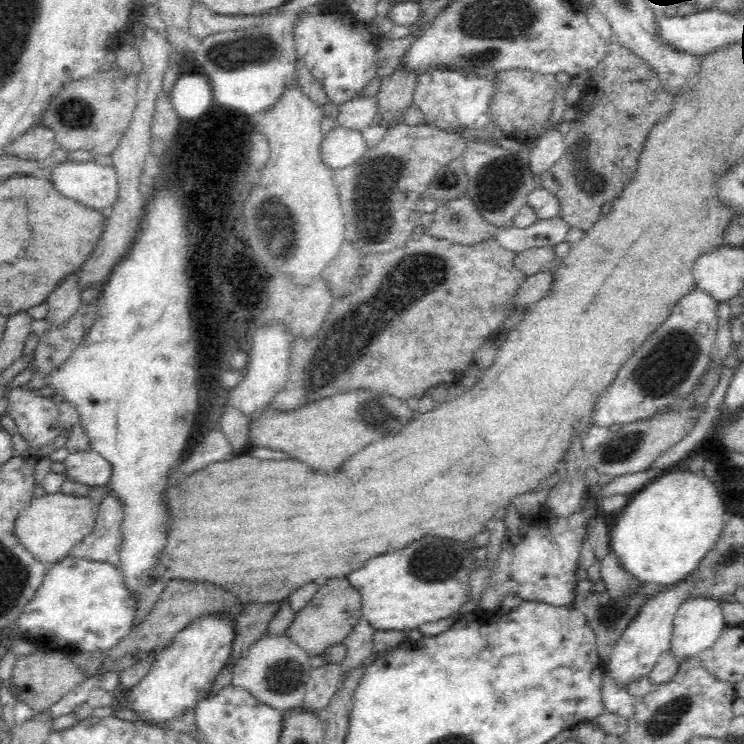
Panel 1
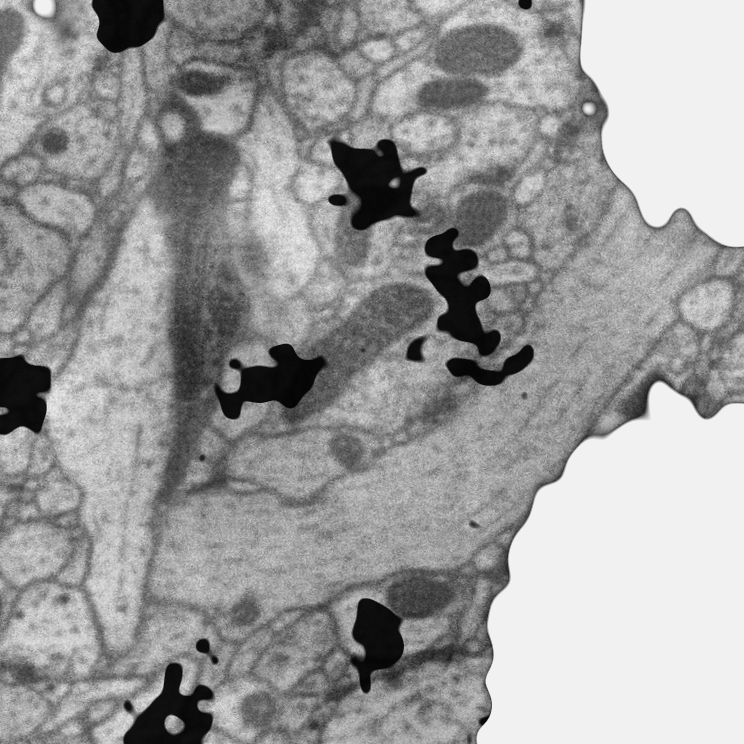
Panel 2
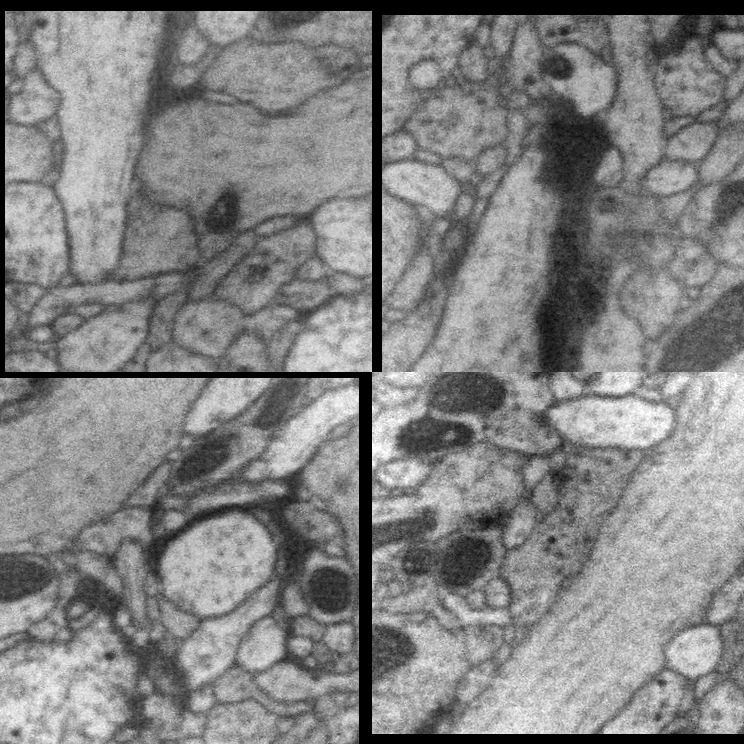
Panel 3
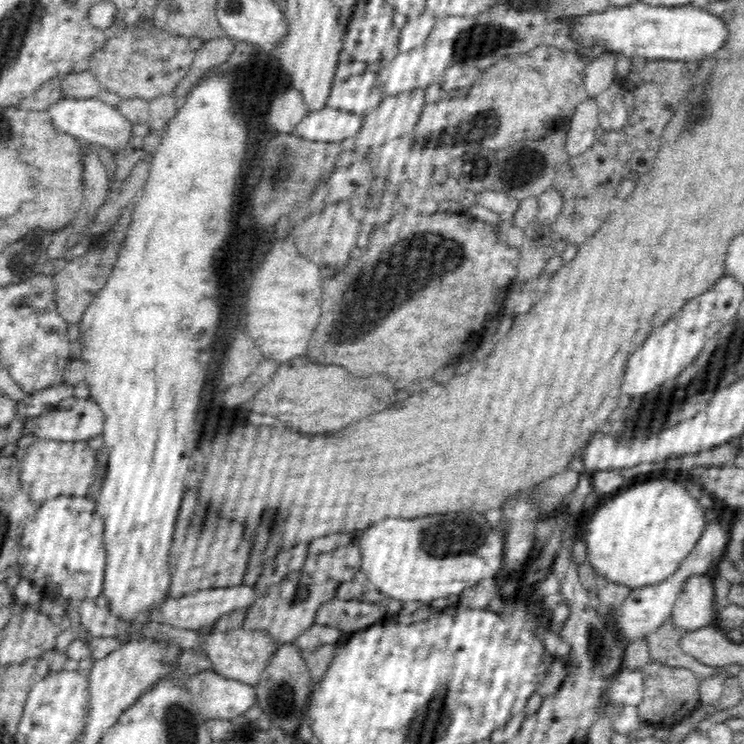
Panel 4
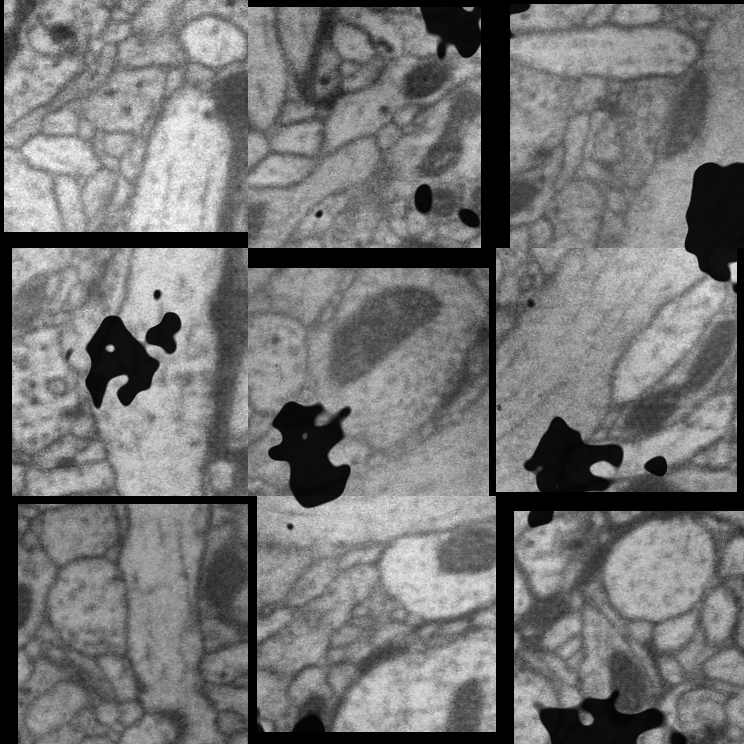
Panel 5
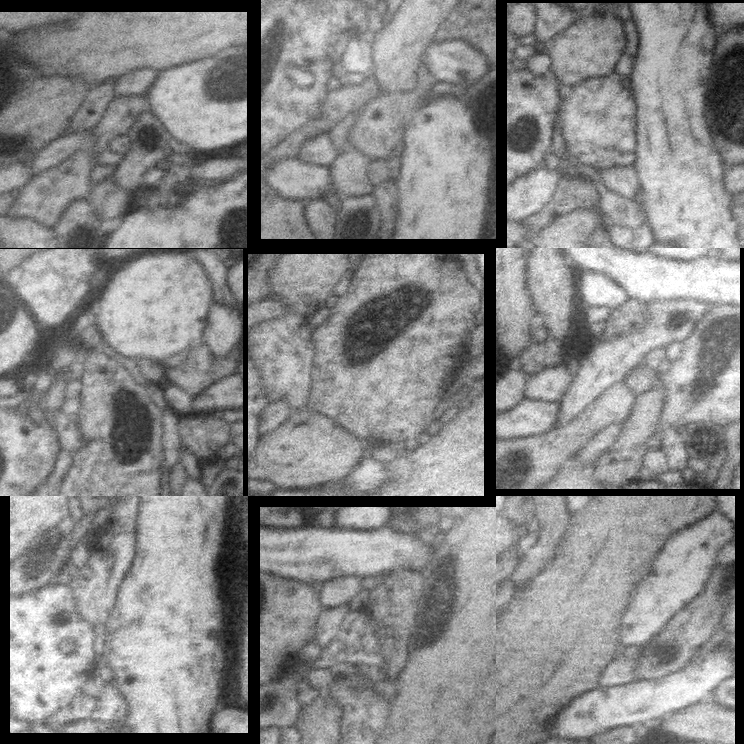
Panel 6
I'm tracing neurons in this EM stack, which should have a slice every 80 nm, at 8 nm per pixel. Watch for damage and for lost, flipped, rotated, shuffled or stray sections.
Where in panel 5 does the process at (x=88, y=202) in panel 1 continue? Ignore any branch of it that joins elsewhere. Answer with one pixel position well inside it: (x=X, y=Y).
(x=58, y=155)

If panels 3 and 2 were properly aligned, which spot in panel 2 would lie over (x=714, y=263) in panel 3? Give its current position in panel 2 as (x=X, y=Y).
(x=348, y=273)

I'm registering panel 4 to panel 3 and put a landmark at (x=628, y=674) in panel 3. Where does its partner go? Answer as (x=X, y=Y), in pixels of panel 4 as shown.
(x=683, y=282)

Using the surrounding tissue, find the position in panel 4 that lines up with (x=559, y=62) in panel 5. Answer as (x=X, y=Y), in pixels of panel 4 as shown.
(x=576, y=40)

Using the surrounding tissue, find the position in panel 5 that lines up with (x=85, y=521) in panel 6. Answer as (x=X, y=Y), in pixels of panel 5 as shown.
(x=83, y=262)

